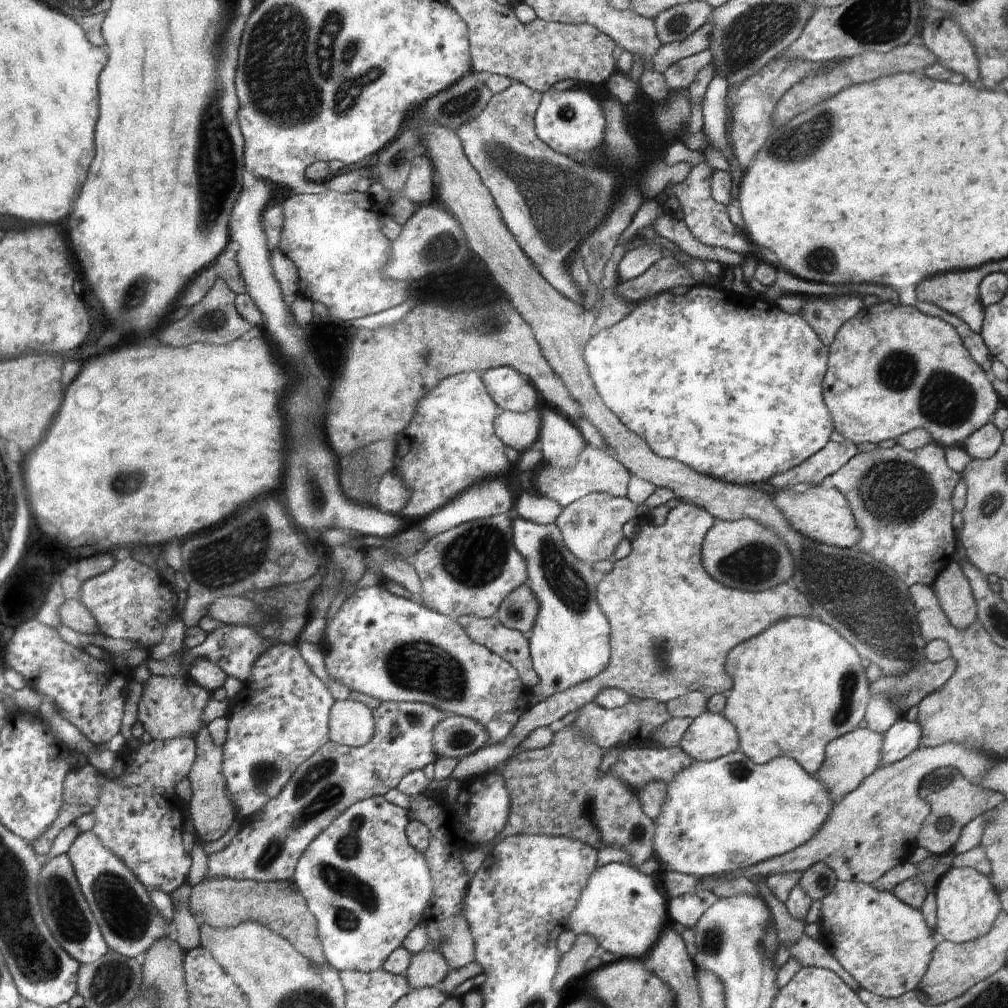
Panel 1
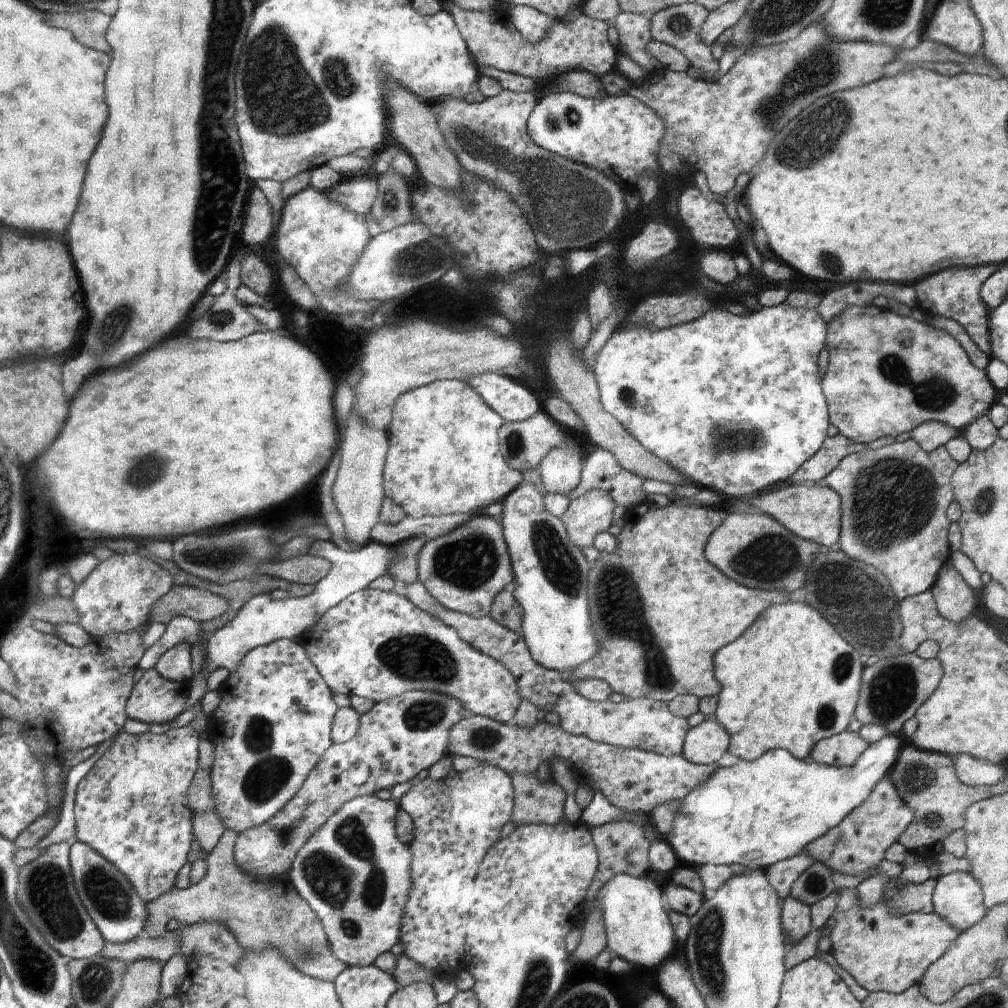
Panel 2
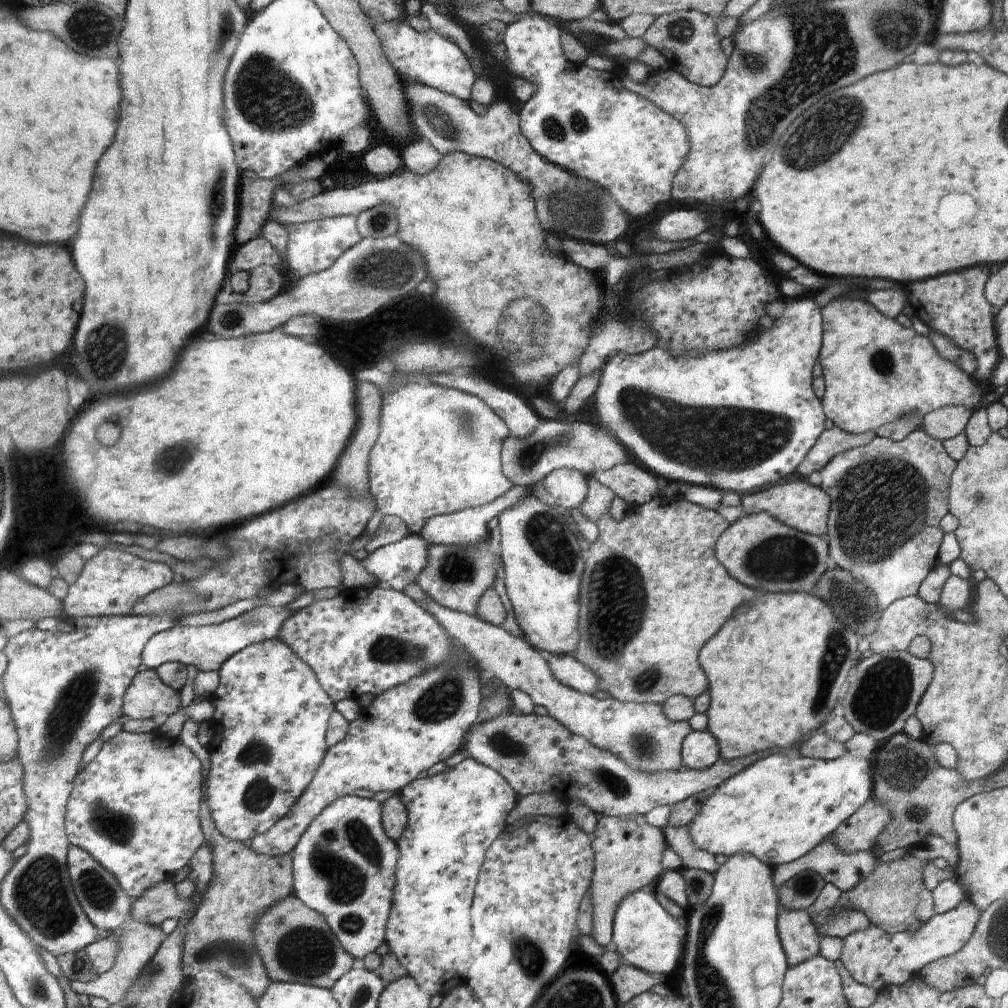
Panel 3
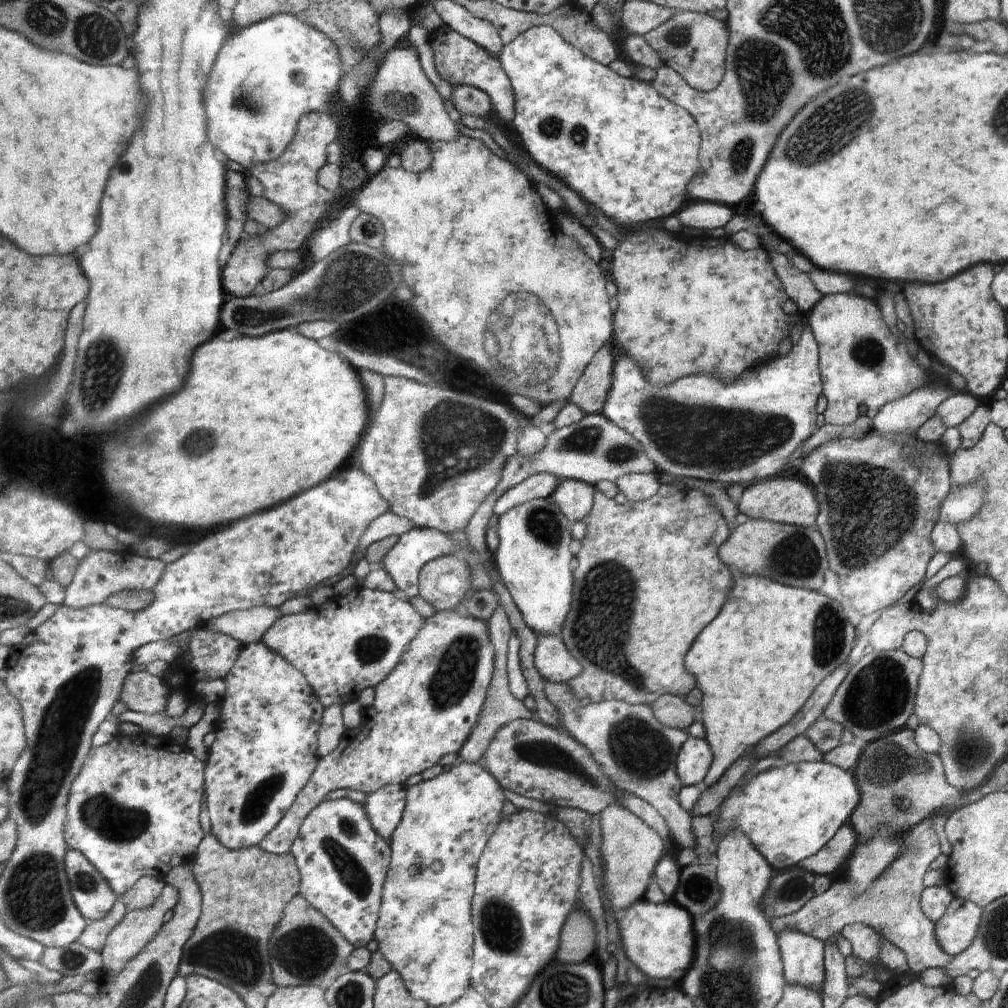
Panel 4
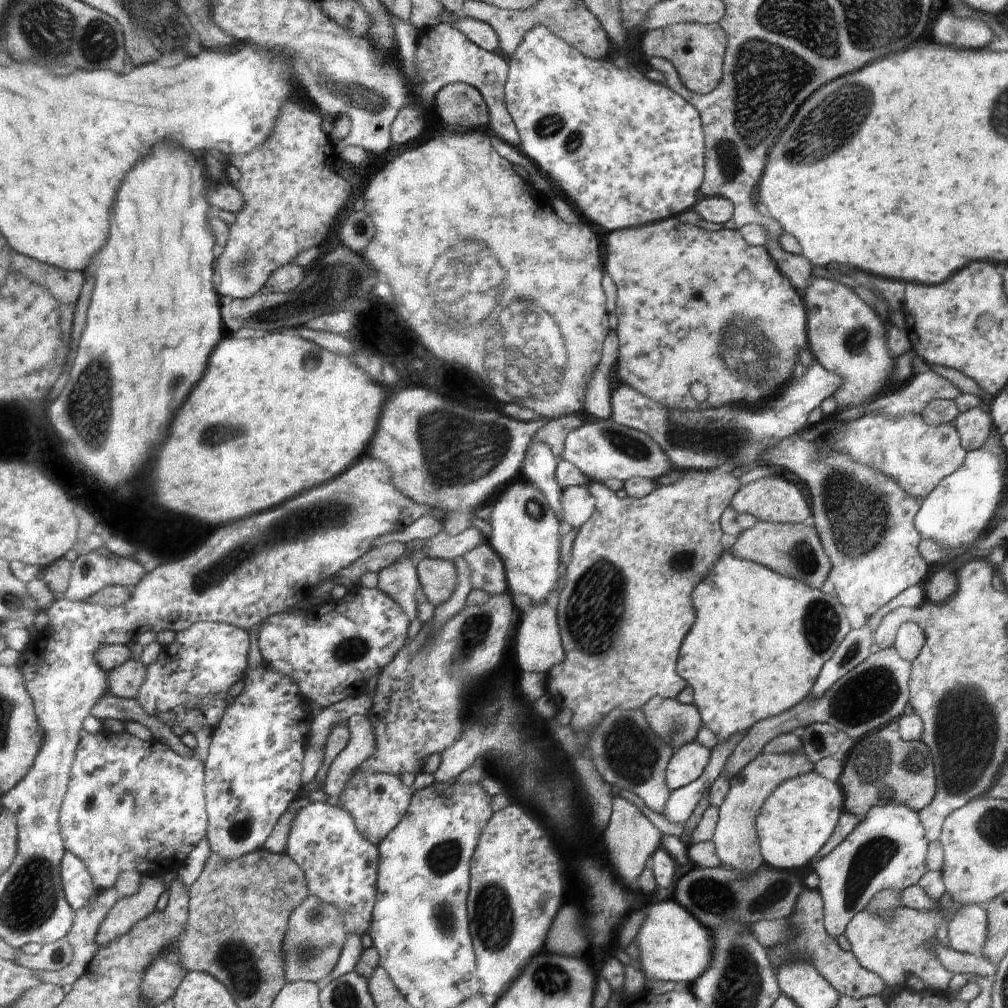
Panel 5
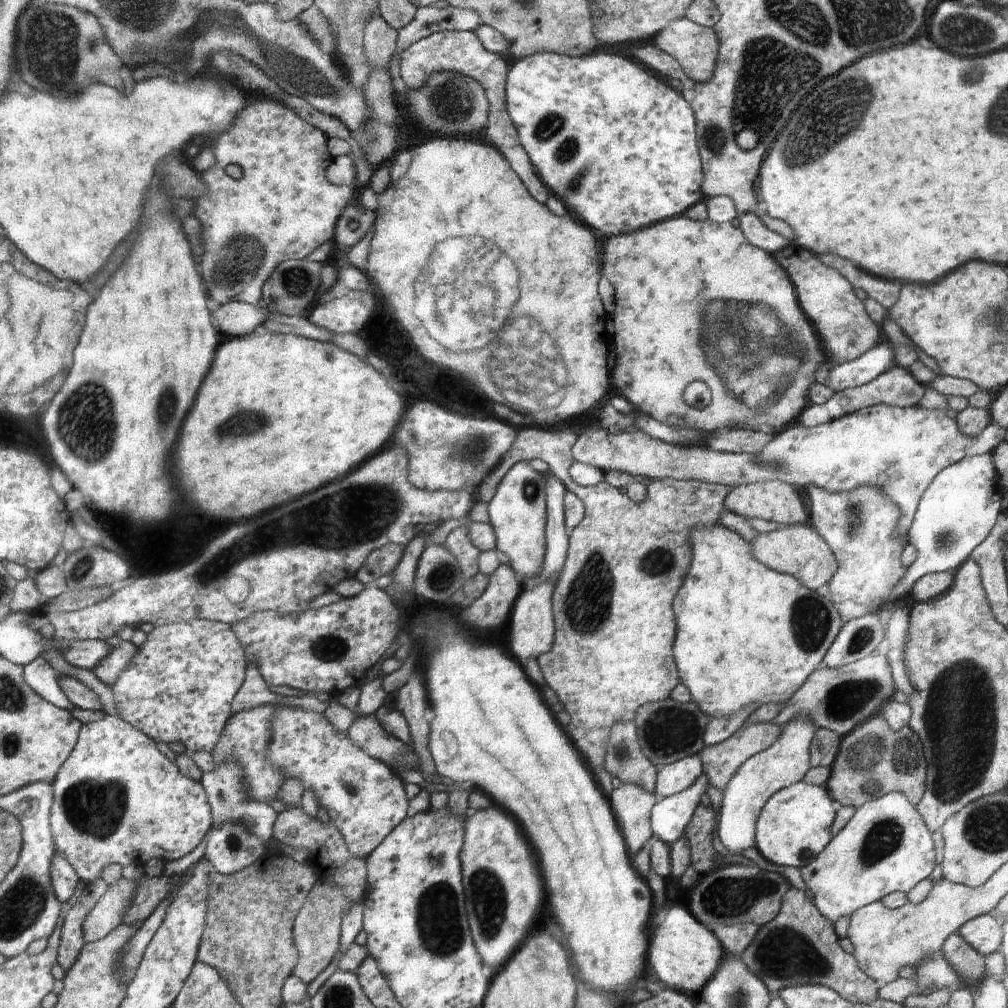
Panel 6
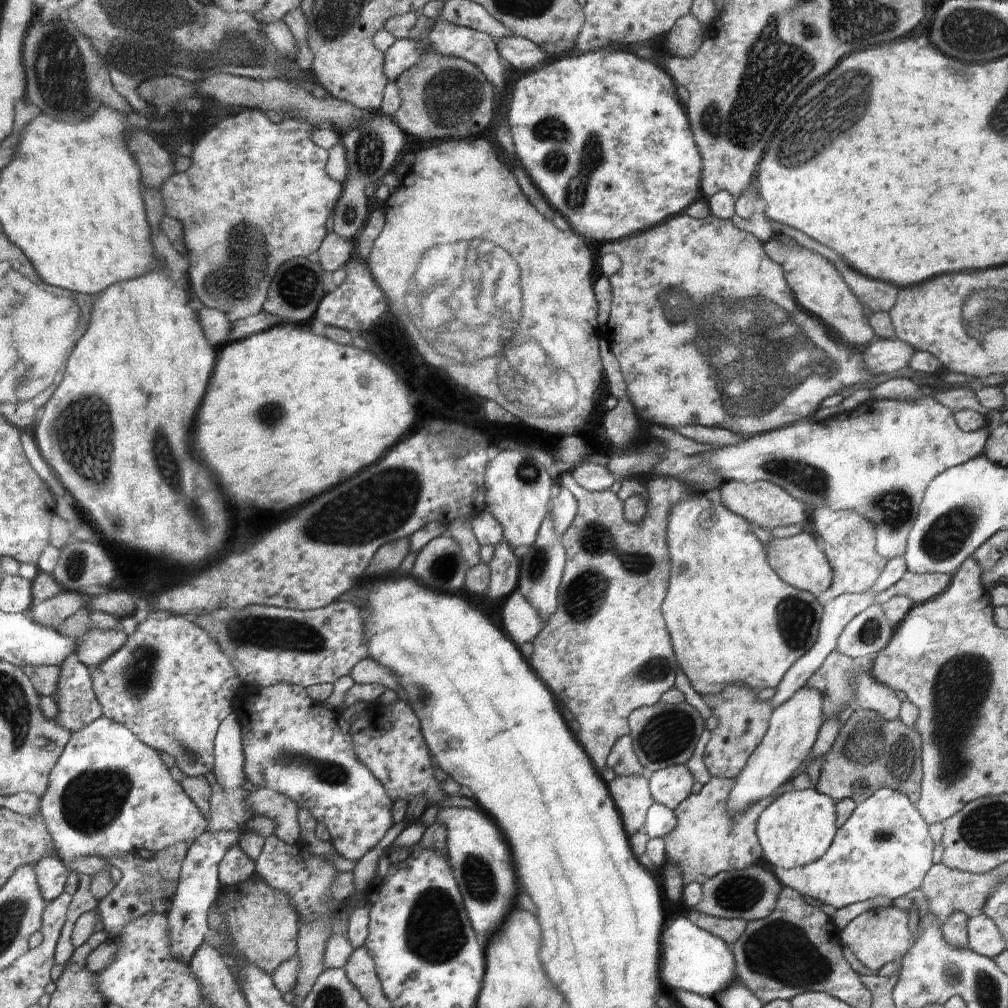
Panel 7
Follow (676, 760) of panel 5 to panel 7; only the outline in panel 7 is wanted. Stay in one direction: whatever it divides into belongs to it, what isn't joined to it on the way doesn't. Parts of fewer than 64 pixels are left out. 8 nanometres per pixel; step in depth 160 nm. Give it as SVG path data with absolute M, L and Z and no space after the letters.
M672 765L648 775L655 802L674 810L691 795L693 779L686 765Z

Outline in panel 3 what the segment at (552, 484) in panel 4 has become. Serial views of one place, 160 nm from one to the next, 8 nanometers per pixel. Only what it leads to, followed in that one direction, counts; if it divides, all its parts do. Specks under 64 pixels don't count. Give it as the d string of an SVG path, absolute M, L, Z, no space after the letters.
M514 485L512 490L482 507L462 509L447 515L436 515L428 520L419 532L431 545L480 545L489 538L488 523L506 509L517 505L523 498L532 494L532 487Z

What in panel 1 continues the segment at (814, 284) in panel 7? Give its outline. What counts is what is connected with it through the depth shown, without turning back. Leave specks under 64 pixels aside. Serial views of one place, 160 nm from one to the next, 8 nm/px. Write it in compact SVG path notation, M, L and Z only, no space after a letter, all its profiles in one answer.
M880 302L870 307L864 307L858 315L850 321L844 322L838 332L834 342L830 345L830 376L826 376L826 404L830 404L830 412L834 412L834 428L842 434L845 441L852 441L854 444L864 444L864 442L886 445L894 443L897 439L906 435L906 432L914 430L926 430L932 438L932 443L945 448L958 448L965 446L966 440L976 431L980 431L986 424L991 423L998 411L998 396L988 382L986 374L976 361L970 358L970 352L964 348L964 342L960 334L948 321L941 320L936 316L929 316L919 312L915 307L905 306L901 303L892 304L890 302Z

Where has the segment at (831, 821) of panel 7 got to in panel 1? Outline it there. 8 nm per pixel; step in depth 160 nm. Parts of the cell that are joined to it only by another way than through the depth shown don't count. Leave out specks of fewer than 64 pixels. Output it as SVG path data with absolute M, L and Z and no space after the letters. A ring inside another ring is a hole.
M902 716L889 731L884 733L884 737L885 758L881 766L884 766L884 763L895 764L913 751L917 751L921 746L922 726L917 721L910 722ZM741 751L732 752L712 761L694 761L666 784L666 799L660 814L652 818L656 822L656 838L653 849L663 869L703 877L722 875L722 872L738 871L774 856L786 855L808 840L813 839L832 814L836 802L829 789L815 776L805 772L796 760L778 756L769 763L758 765Z

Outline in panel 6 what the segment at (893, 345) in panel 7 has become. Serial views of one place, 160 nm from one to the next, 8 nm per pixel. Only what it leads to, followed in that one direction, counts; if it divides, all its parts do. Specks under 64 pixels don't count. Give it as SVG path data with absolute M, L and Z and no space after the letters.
M882 341L882 344L877 344L866 354L848 363L831 365L829 386L836 391L859 387L868 384L896 365L891 343Z

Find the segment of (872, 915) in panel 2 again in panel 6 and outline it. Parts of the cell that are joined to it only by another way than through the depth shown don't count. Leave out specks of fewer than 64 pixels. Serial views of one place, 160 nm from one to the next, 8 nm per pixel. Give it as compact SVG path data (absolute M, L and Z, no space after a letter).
M993 912L969 920L960 928L959 933L983 957L1000 950L1004 941L1004 929Z

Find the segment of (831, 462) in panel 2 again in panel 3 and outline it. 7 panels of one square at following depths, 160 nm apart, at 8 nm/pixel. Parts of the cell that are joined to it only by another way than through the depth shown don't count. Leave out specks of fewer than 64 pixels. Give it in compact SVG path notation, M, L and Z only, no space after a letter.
M838 427L826 429L798 467L798 474L808 477L812 472L822 470L826 463L842 451L867 445L874 440L875 436L876 432L872 431L854 434Z

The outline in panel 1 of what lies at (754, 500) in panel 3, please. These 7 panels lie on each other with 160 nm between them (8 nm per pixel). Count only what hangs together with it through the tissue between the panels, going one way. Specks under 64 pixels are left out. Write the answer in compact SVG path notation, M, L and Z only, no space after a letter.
M822 485L805 486L802 494L798 490L779 490L774 495L778 506L784 510L786 516L798 533L822 542L822 544L837 548L853 548L861 542L862 530L853 516L852 506L840 489Z

